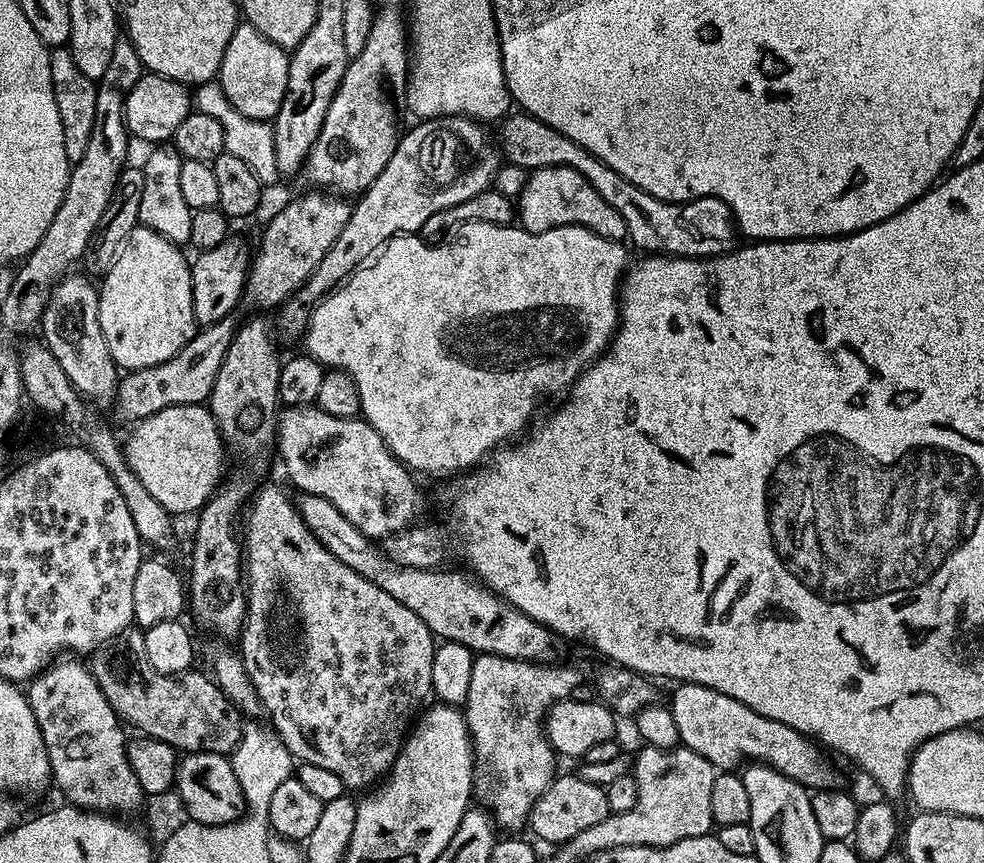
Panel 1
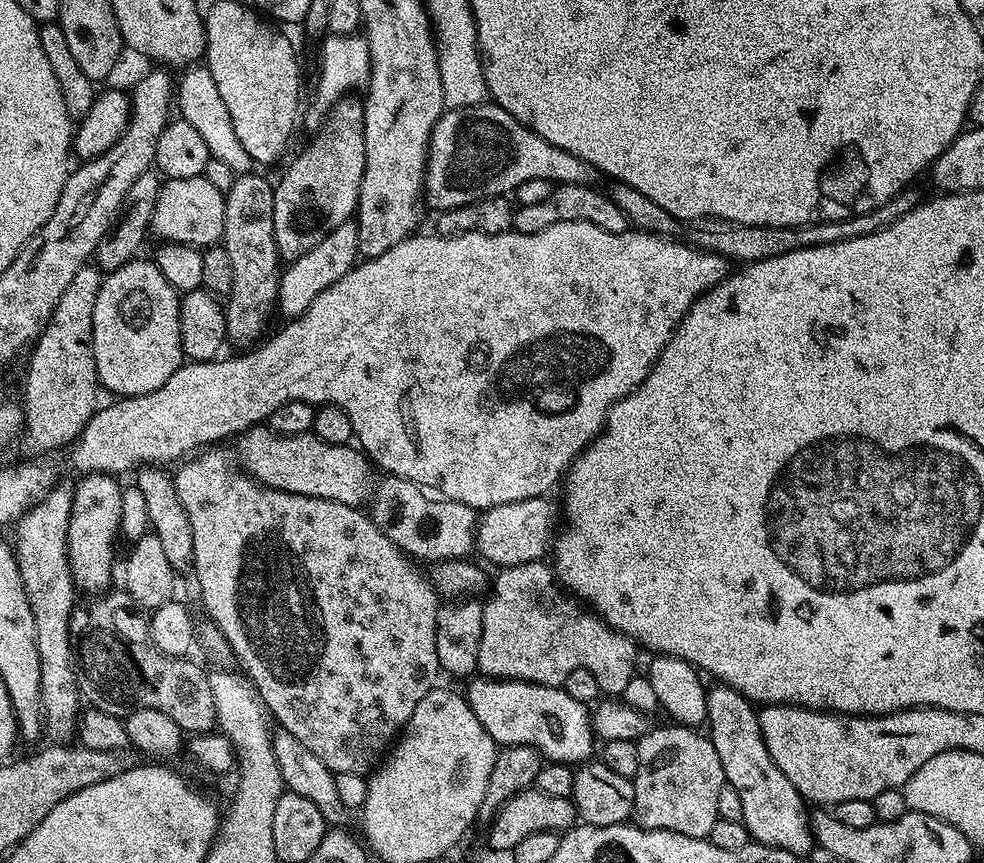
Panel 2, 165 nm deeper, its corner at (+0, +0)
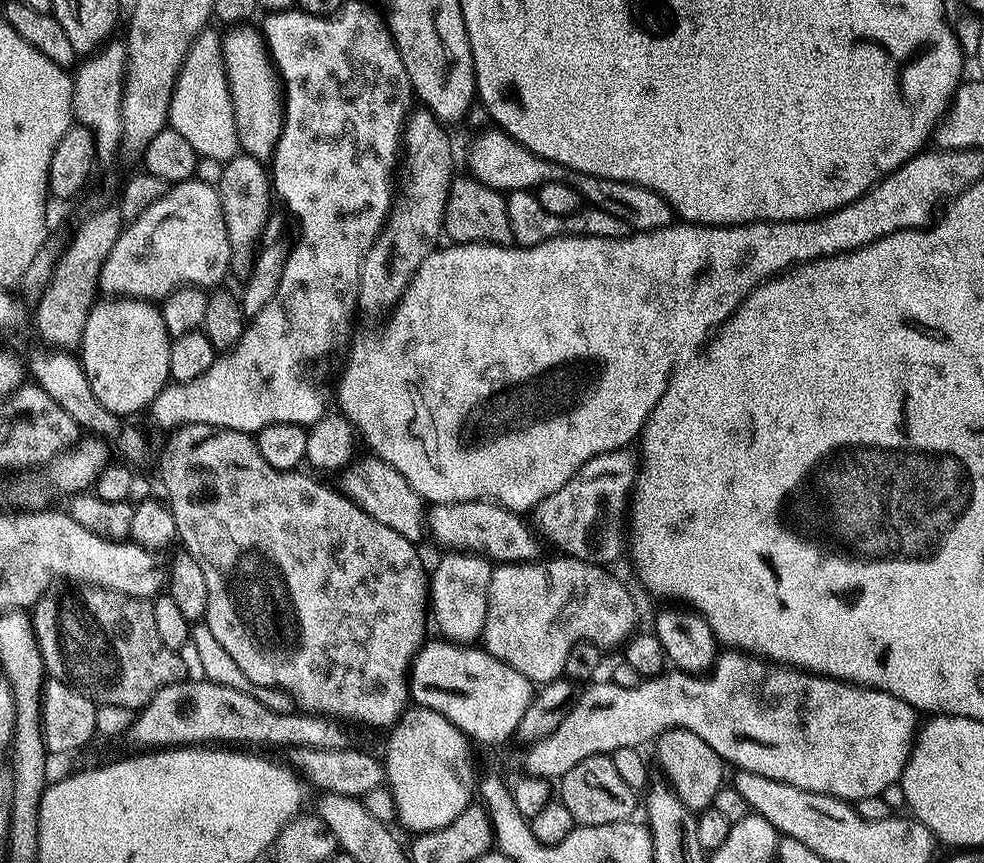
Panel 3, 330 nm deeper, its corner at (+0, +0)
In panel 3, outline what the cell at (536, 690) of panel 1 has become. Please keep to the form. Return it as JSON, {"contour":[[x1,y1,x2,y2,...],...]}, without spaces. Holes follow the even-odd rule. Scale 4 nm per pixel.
{"contour":[[563,554,557,555,557,560,544,560,537,558,529,563,497,563,492,570,490,578,490,590,488,591,488,605,486,606,486,626,482,637,483,647,494,658,514,666,525,678,532,681,533,685,549,684,551,680,559,680,564,676,564,667,566,666,566,654,570,654,570,646,574,646,579,640,591,640,593,644,600,647,601,650,608,648,619,649,628,643,628,639,637,631,636,628,636,600,632,597,632,592,616,576,608,573,607,567,591,564,585,560,575,560,572,556]]}

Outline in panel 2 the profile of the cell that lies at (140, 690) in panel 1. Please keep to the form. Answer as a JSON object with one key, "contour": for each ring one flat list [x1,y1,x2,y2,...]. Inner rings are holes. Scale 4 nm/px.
{"contour":[[105,590,81,599,70,614,68,625,74,641,74,663,78,669,81,697,91,707,111,716,128,716,134,706,149,708,162,710,162,714,170,714,170,718,174,718,174,722,178,722,178,726,186,734,213,731,217,727,216,707,214,694,210,694,208,672,200,669,192,658,162,654,162,650,152,645,149,617,133,605,128,592,112,591]]}

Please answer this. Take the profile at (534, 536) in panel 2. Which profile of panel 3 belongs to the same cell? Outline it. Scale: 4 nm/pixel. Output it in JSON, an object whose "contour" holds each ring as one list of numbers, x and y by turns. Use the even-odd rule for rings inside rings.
{"contour":[[617,450,615,452,603,452,590,462,581,466,568,481,554,494,550,494,545,500,537,504,534,509,536,522,534,528,543,539,548,539,554,547,563,555,572,556,575,560,585,560,591,564,601,566,611,565,611,560,620,556,620,551,626,548,626,513,630,508,630,497,634,491,638,460,631,451]]}

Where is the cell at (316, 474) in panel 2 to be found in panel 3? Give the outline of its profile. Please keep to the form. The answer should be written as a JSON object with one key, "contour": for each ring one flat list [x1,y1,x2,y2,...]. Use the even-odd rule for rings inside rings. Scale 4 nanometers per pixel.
{"contour":[[365,454,364,457,353,459,347,468,339,473,339,487,349,500,356,501,370,518,390,526,390,530,398,530,402,538,413,542,420,542,426,536,426,501,384,460,380,460,374,455]]}

